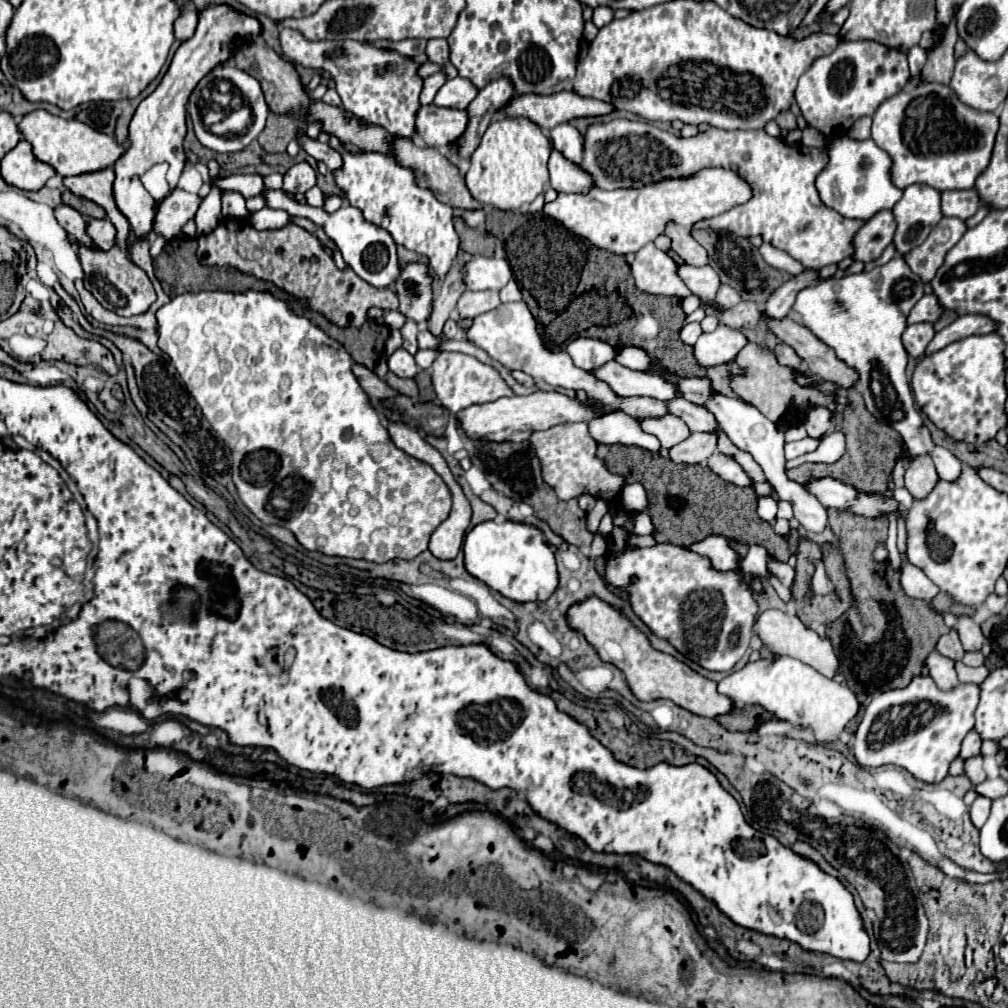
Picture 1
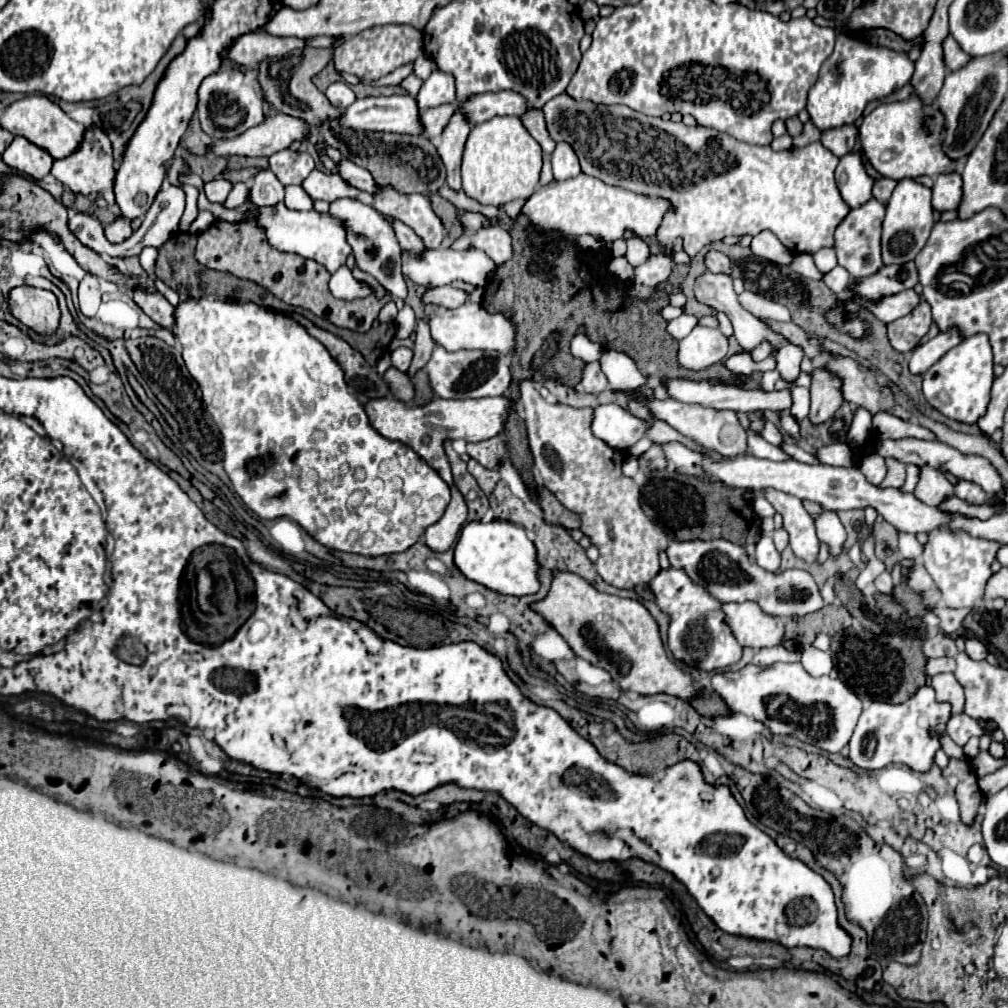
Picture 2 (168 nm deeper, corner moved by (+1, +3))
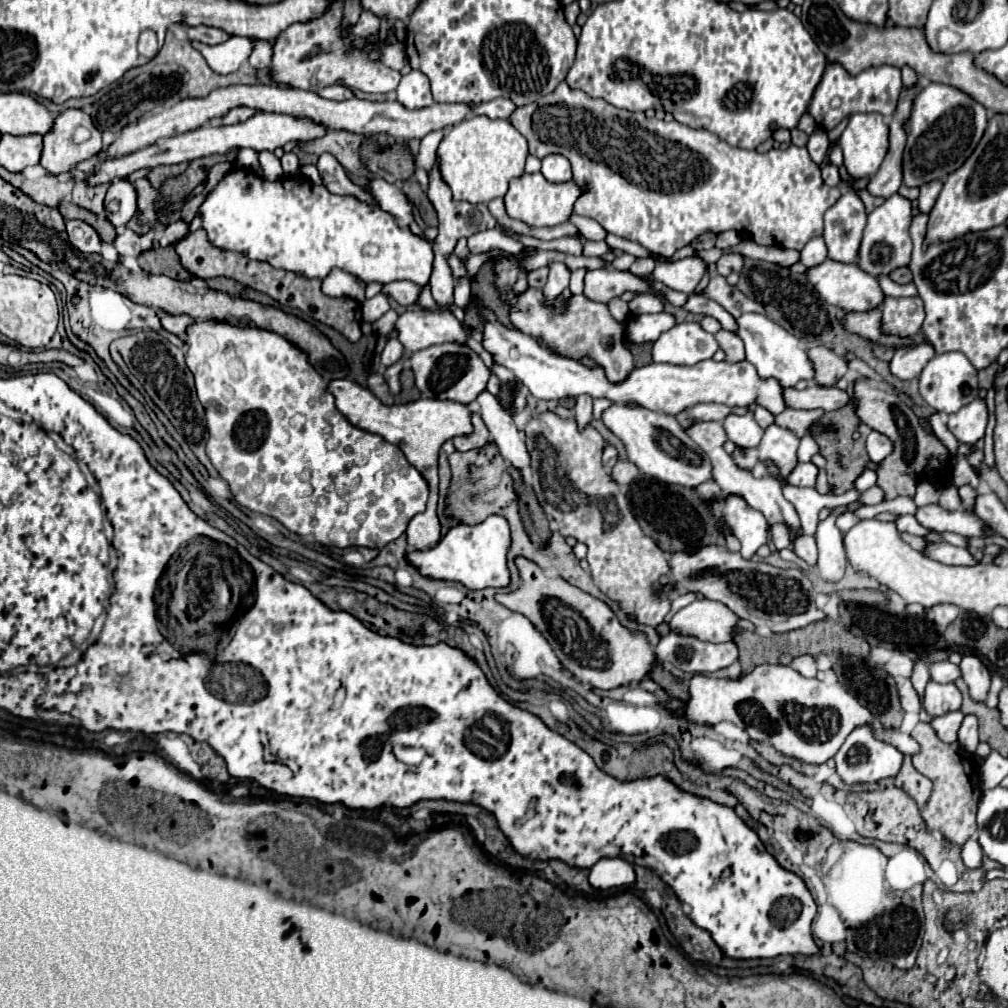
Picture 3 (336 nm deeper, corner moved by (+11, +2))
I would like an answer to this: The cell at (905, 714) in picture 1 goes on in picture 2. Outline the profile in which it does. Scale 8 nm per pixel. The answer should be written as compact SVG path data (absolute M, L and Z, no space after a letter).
M921 686L909 700L901 704L871 702L849 740L849 758L863 770L879 770L889 762L907 764L915 772L929 772L935 764L935 752L941 750L941 736L951 718L949 702L937 702L931 686Z

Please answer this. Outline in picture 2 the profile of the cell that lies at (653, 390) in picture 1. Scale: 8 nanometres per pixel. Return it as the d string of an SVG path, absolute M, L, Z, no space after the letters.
M669 378L667 392L673 400L687 402L687 404L699 404L699 406L709 406L713 410L733 410L733 412L755 412L755 410L783 410L791 406L791 394L787 390L781 392L761 392L761 390L743 390L737 386L725 386L723 382L717 382L717 386L709 386L707 380L703 382L693 382L693 380L679 380L679 378Z

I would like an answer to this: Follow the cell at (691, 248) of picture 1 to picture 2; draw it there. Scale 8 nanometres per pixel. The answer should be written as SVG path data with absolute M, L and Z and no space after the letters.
M709 250L705 254L705 268L709 272L725 272L725 274L729 274L731 272L729 266L731 266L731 260L725 254L721 254L717 250Z

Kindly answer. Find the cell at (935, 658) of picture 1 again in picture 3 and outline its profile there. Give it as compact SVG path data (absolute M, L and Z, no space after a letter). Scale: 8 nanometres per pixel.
M929 681L925 689L925 709L931 717L945 715L949 711L957 711L961 707L961 691L955 683L935 683Z

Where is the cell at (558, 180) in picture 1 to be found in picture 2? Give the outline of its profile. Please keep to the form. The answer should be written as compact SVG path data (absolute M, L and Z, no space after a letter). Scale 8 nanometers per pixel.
M529 110L525 116L521 116L521 122L525 124L525 128L529 130L529 134L541 144L543 148L543 154L547 158L551 158L551 152L555 150L555 142L553 138L549 138L549 130L545 126L545 118L543 118L543 112L541 110Z

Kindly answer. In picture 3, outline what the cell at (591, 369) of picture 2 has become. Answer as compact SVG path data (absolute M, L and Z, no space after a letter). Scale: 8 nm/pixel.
M579 395L575 405L575 421L579 423L579 431L587 427L593 419L593 399L589 395Z

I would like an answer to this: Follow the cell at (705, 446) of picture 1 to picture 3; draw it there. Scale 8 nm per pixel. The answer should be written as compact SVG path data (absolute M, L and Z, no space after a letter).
M617 461L611 469L611 479L619 485L629 485L635 477L639 477L639 469L631 461Z

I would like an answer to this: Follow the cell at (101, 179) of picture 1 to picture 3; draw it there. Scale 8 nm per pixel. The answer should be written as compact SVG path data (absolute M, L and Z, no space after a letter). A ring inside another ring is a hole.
M65 109L55 117L51 131L43 137L41 165L49 173L59 175L65 173L71 165L91 159L101 149L101 133L95 129L91 117L81 109ZM77 127L85 127L89 131L87 141L73 141Z

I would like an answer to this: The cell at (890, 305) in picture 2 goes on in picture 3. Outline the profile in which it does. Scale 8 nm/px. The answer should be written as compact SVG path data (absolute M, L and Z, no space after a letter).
M827 257L823 263L809 267L805 271L805 277L827 303L837 305L845 311L867 311L867 309L883 305L885 295L877 283L877 279L867 275L865 271L861 271L855 263L835 263L833 259Z

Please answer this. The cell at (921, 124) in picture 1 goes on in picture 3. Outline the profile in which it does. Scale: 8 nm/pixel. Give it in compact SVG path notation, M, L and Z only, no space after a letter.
M855 113L841 133L839 147L843 149L843 165L855 179L877 173L887 149L889 129L879 113Z

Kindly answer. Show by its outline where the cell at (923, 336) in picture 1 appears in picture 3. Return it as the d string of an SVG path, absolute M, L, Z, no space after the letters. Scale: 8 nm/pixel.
M885 297L883 301L883 329L895 335L915 335L919 333L925 319L923 301L919 297Z

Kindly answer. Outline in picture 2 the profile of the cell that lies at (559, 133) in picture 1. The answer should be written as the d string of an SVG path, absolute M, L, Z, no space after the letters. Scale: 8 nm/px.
M559 142L557 144L551 162L553 162L553 176L555 176L555 180L567 180L567 178L573 178L573 176L581 174L577 154L567 142Z

